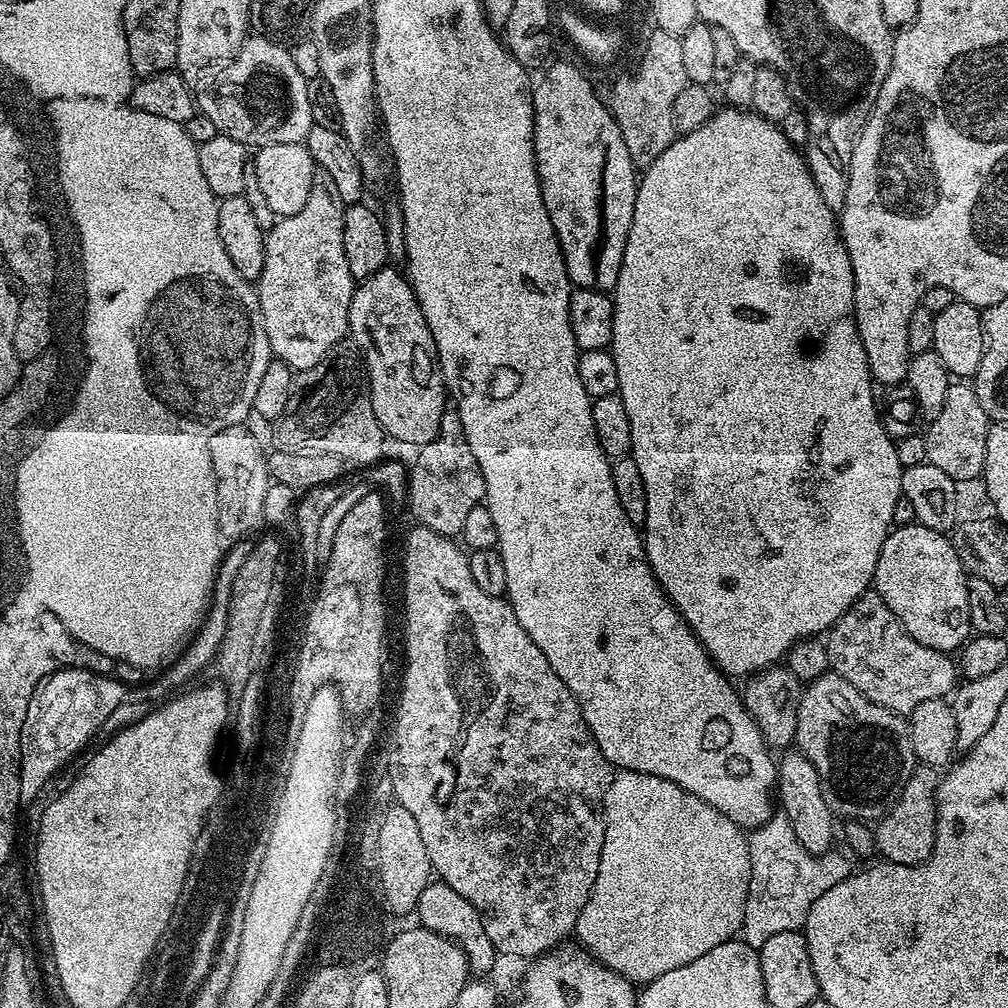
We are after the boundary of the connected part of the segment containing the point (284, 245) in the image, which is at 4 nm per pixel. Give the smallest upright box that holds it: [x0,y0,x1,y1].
[255,169,354,373]

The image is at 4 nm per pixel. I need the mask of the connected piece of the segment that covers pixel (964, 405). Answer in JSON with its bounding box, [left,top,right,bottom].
[923,382,990,482]

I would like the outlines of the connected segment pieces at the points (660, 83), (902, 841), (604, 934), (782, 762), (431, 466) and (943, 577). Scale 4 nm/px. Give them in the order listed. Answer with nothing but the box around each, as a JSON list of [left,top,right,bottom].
[[610,30,689,170],[875,766,936,864],[575,771,751,982],[775,750,838,856],[406,407,484,537],[874,522,974,654]]

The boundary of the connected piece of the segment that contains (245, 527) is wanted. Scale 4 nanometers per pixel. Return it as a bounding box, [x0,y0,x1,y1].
[210,424,270,542]

